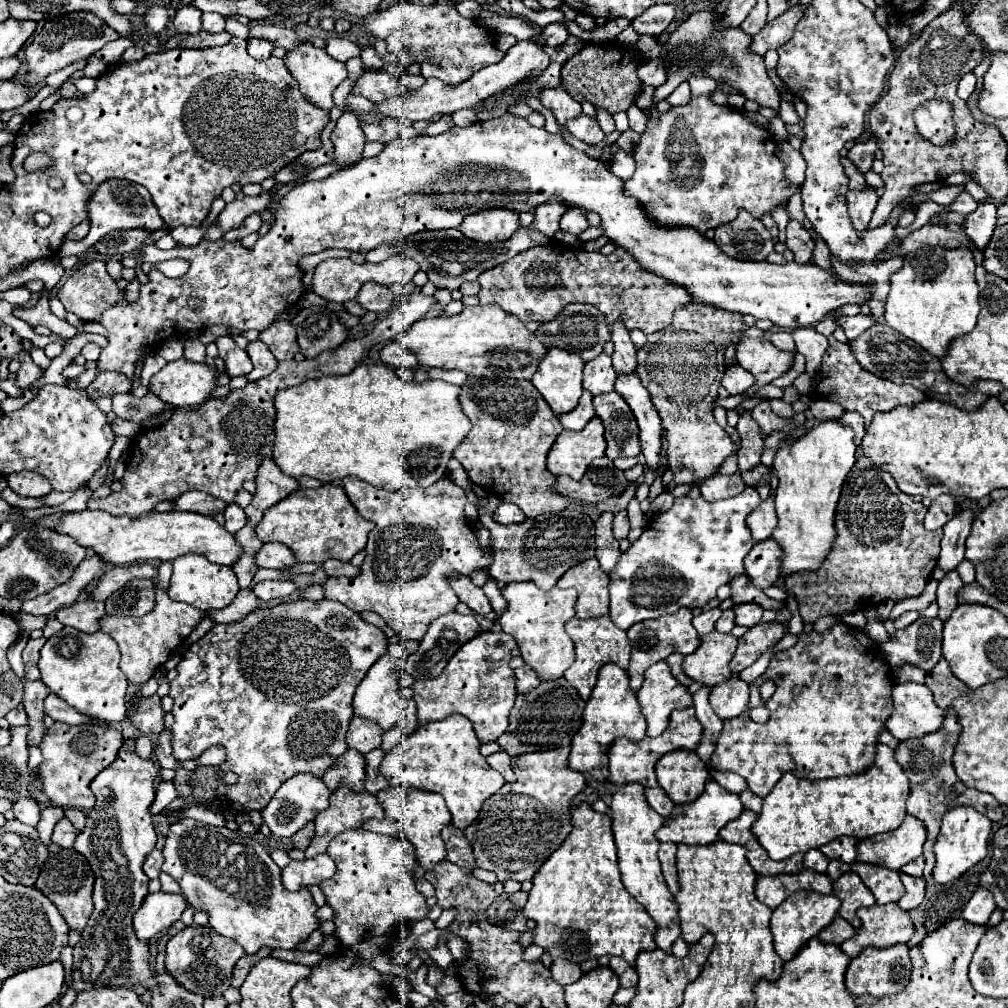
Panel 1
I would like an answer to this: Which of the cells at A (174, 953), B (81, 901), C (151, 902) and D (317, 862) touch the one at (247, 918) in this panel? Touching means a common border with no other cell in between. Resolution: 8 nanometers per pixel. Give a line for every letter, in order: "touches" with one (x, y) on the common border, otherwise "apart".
A: touches (231, 938)
B: apart
C: touches (185, 897)
D: touches (287, 888)

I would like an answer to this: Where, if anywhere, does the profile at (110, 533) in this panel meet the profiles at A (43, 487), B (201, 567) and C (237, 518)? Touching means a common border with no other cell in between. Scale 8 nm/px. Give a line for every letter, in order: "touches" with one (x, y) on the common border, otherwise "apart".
A: apart
B: touches (204, 556)
C: touches (227, 530)

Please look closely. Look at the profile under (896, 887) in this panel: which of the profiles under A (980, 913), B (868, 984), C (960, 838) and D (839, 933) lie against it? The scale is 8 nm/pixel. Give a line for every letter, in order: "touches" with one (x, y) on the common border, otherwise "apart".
A: apart
B: apart
C: apart
D: apart

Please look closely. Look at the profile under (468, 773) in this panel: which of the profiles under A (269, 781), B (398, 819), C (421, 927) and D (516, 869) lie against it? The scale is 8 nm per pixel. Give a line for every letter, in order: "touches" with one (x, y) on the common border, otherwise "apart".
A: apart
B: touches (428, 791)
C: apart
D: touches (482, 805)

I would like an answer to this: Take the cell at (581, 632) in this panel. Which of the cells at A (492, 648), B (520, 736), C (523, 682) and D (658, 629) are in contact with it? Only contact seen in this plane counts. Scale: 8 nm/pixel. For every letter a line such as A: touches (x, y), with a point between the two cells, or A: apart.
A: apart
B: touches (574, 688)
C: apart
D: touches (631, 649)

